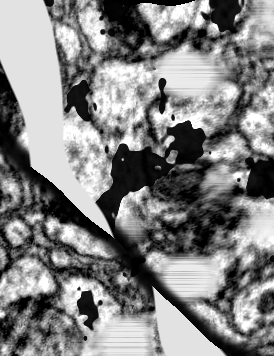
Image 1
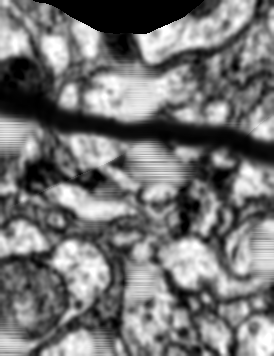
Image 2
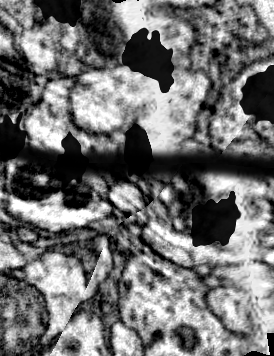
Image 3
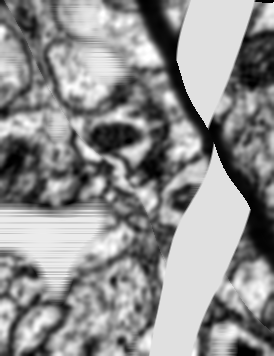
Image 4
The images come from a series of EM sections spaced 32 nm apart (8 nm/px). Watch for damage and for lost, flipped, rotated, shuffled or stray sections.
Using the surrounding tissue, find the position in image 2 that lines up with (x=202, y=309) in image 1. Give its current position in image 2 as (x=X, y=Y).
(x=198, y=247)

